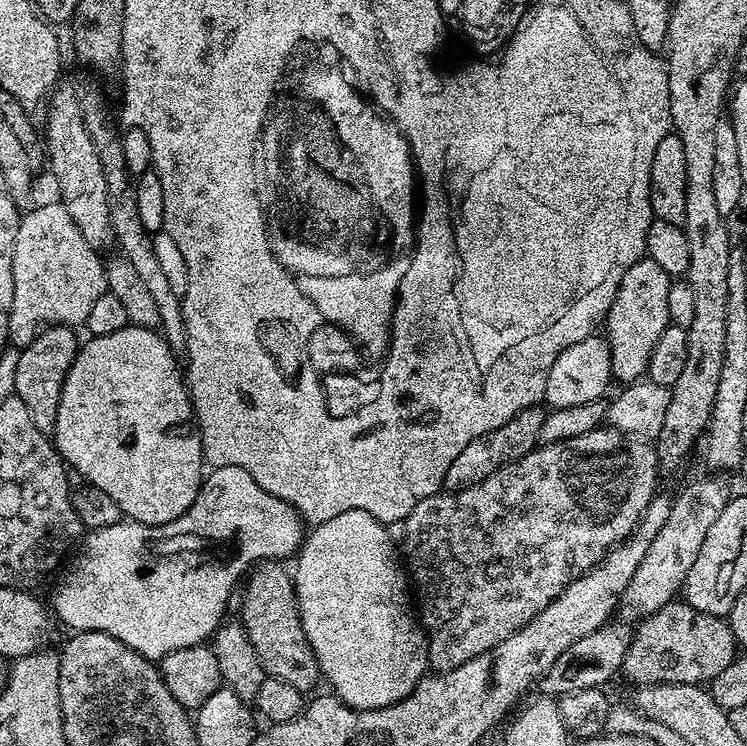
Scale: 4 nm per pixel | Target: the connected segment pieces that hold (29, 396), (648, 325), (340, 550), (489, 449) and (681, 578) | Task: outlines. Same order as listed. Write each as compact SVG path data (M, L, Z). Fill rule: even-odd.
M54 324L45 327L28 344L19 349L17 368L14 370L13 393L30 410L30 419L42 434L52 438L56 434L58 402L62 398L62 386L78 351L78 339L71 327Z
M642 258L622 274L622 282L616 291L614 302L608 311L606 321L606 339L610 346L610 366L612 379L627 386L645 379L650 356L658 346L658 338L662 338L668 329L669 319L666 310L666 297L670 294L673 277L658 266L658 262Z
M346 510L346 514L338 514L330 522L315 525L300 541L300 550L294 557L296 605L321 677L326 684L328 680L332 687L329 689L340 701L358 710L378 710L402 702L430 668L426 633L414 611L410 580L398 555L397 541L395 544L388 532L391 531L366 510Z
M543 407L527 408L522 410L510 422L506 422L501 428L495 428L489 432L482 433L474 442L470 442L462 449L462 454L450 462L450 470L446 470L443 491L461 492L470 486L478 486L490 474L494 474L502 466L514 463L518 458L530 454L540 444L542 434L542 422L546 412Z
M708 475L712 476L704 476L701 480L686 485L677 496L674 496L670 518L666 518L666 526L662 526L662 530L658 530L658 534L654 534L654 542L650 542L650 550L646 550L646 558L642 558L642 562L638 562L638 570L634 570L634 578L630 578L630 582L624 590L622 612L624 608L626 615L636 616L635 618L649 616L662 610L662 606L666 606L681 595L686 582L686 574L690 574L690 566L694 566L694 562L698 559L698 550L702 550L702 542L706 542L706 534L710 531L710 526L714 526L718 514L722 514L722 510L728 505L730 499L727 482L719 480L716 477L719 475Z

